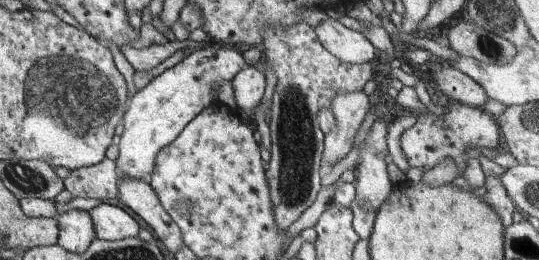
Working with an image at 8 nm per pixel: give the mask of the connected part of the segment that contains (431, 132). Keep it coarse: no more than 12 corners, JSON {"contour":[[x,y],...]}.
{"contour":[[444,101],[400,137],[412,168],[452,158],[463,174],[474,148],[498,148],[497,119]]}

